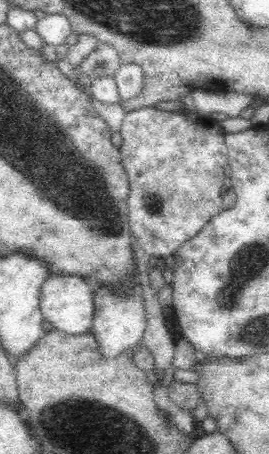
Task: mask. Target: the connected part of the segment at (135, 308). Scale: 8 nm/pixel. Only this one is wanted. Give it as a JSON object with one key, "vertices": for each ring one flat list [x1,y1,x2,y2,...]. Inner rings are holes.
{"vertices":[[96,291,93,293,92,306,93,315,88,333,95,338,97,353,103,360,116,360,130,348,142,345,146,318,140,294,136,294,134,300,123,300,108,291]]}

